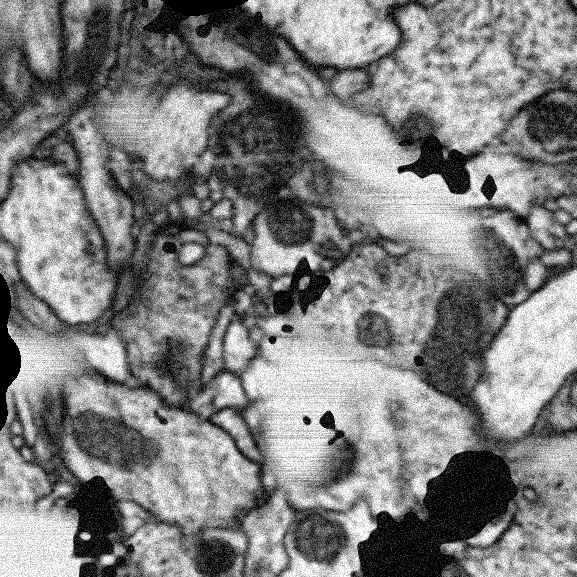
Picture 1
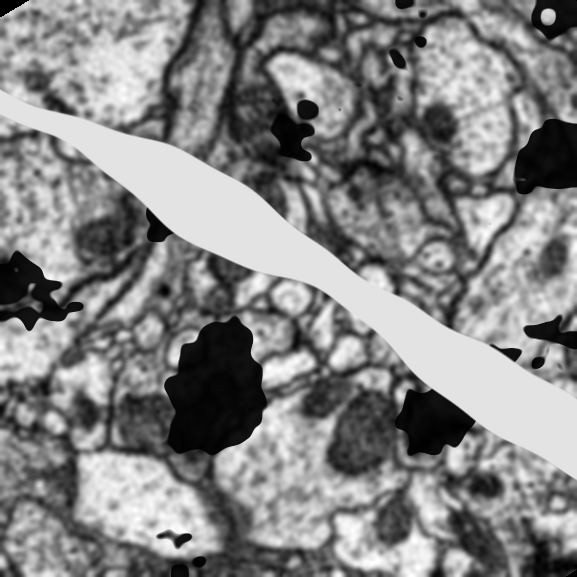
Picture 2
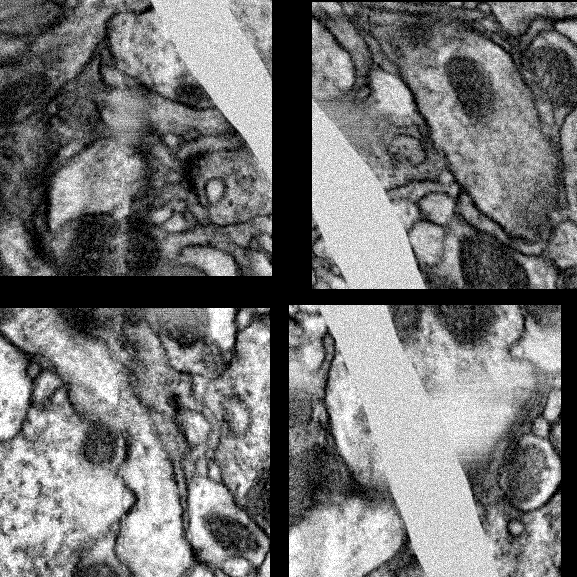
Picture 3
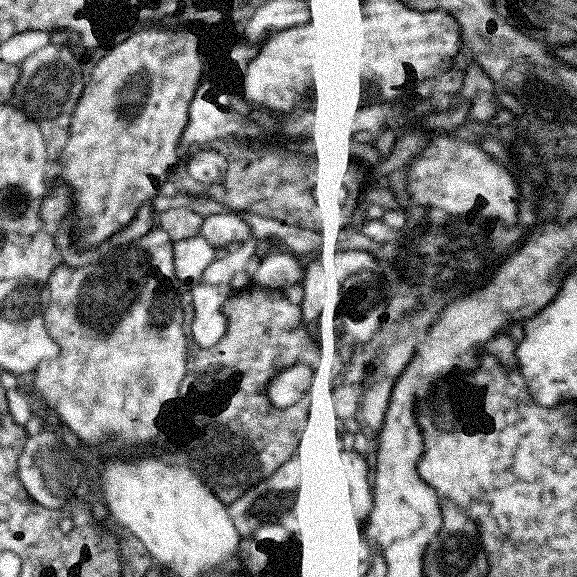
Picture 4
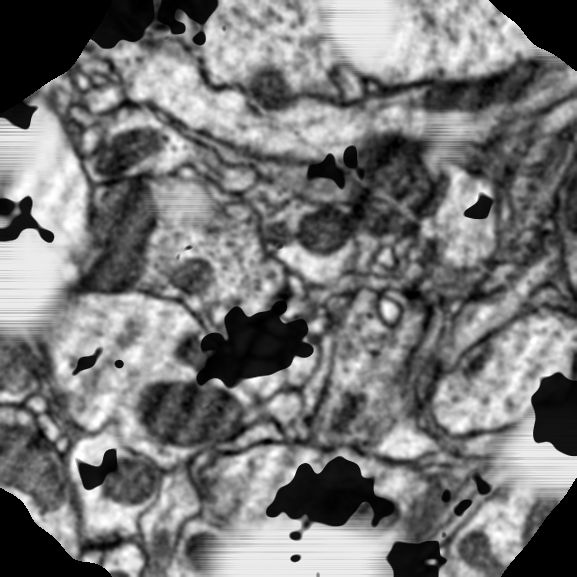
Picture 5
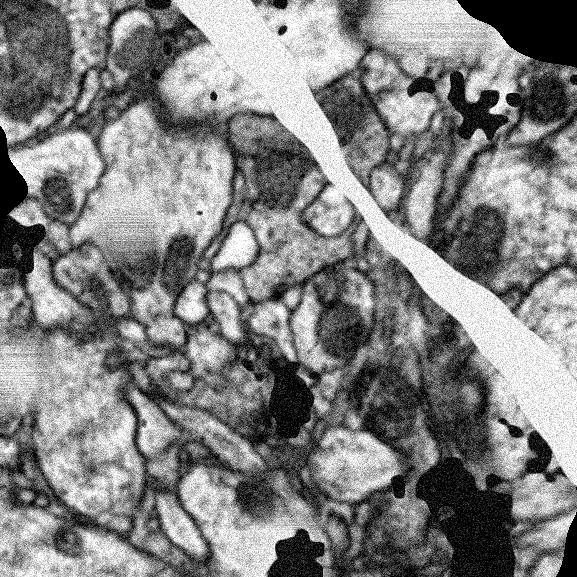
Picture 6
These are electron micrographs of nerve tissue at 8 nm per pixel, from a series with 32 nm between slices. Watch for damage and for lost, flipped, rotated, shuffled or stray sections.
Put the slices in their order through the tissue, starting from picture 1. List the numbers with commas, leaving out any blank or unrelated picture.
1, 5, 3, 4, 2, 6

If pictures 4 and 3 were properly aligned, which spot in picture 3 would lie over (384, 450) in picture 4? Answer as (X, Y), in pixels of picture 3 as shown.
(166, 479)

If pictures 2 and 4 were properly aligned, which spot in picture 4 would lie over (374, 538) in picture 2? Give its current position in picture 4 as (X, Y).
(16, 328)

